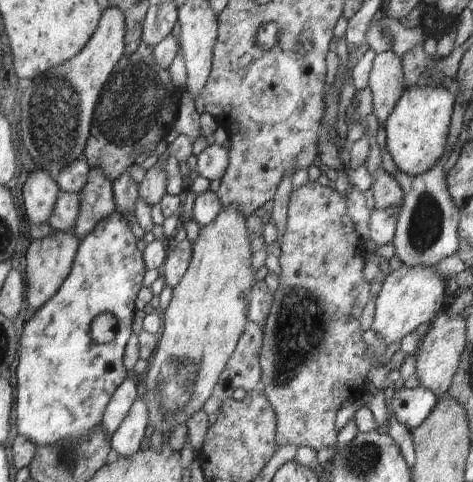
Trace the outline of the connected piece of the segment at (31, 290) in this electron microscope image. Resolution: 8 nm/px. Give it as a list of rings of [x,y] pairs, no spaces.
[[[73,229],[56,230],[53,235],[31,240],[26,251],[26,301],[28,301],[30,313],[43,306],[60,289],[70,273],[79,243]]]

